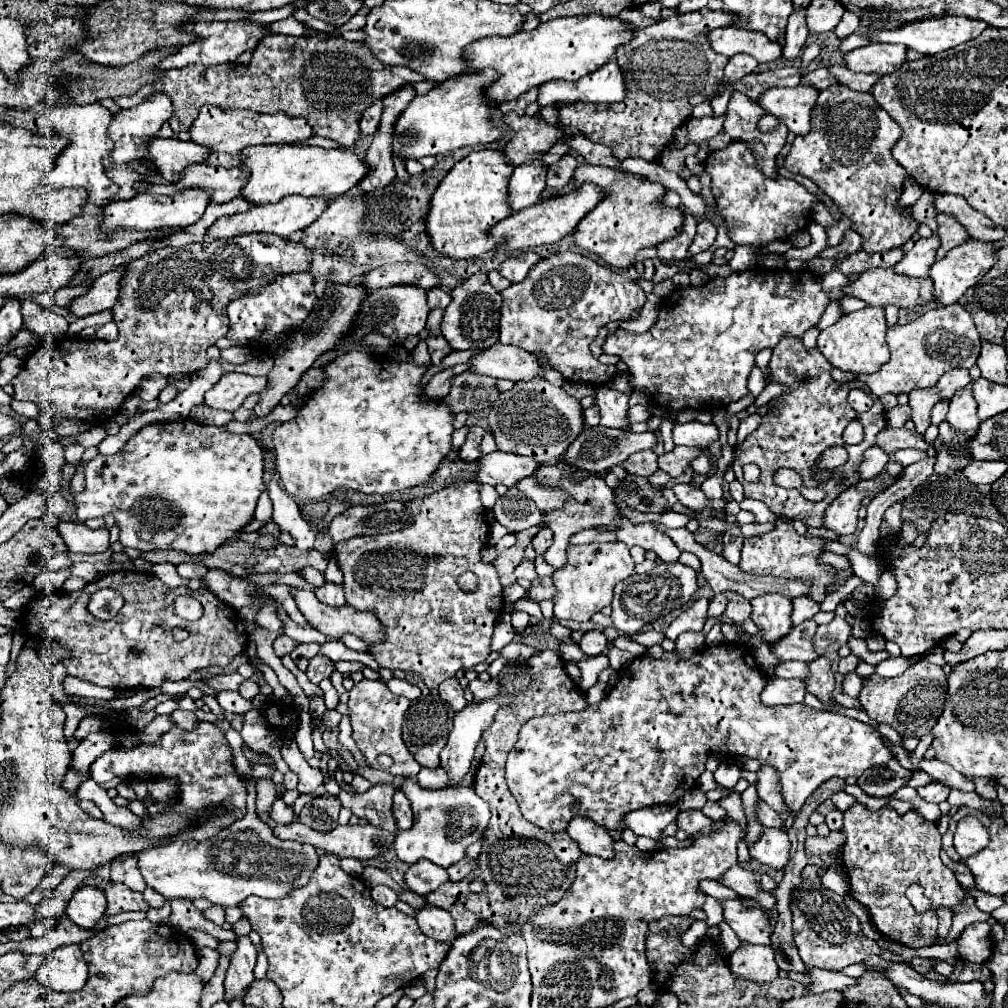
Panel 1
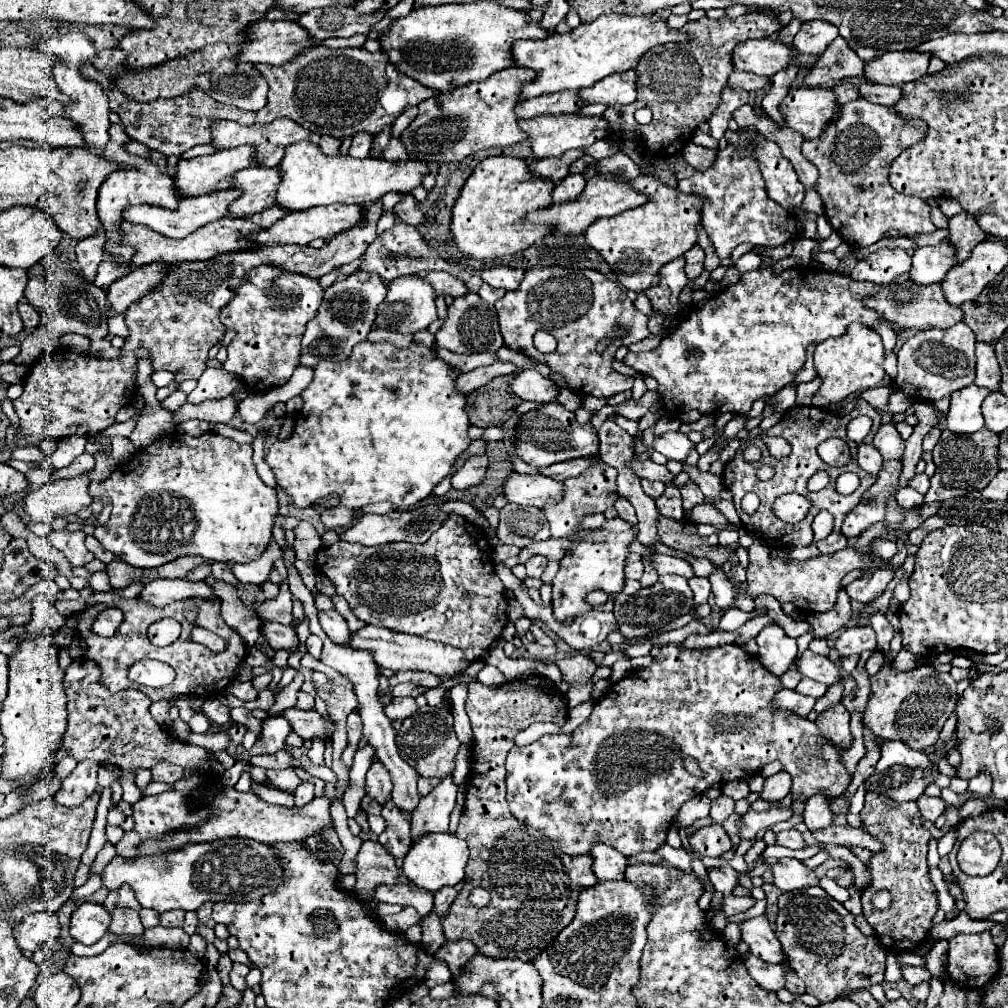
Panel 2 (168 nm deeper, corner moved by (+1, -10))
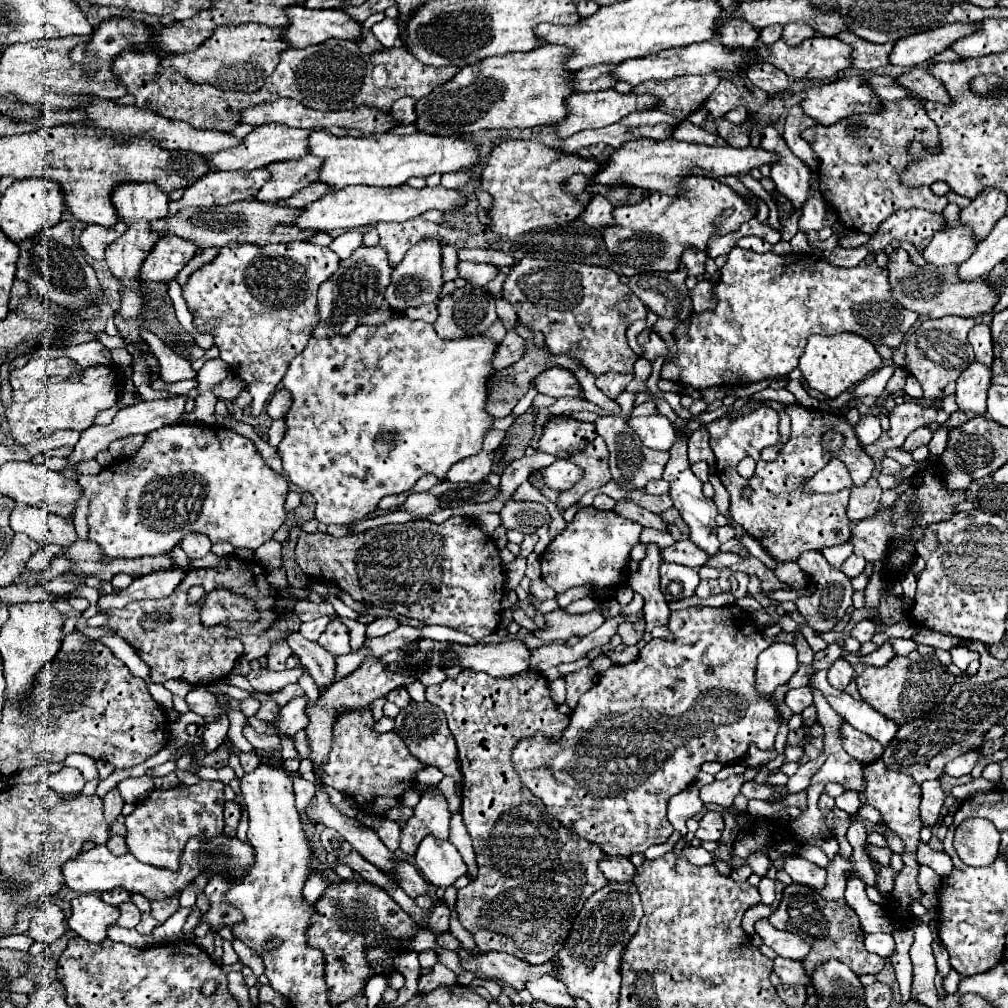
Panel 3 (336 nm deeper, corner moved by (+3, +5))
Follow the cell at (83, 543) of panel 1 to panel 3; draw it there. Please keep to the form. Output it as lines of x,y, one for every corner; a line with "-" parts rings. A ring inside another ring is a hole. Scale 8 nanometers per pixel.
17,504
11,512
11,528
13,532
23,532
31,536
37,544
67,546
77,540
71,520
63,520
61,516
43,512
35,506

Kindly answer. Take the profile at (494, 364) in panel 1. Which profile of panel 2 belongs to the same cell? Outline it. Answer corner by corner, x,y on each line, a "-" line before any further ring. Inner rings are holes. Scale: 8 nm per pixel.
525,369
521,373
515,373
515,377
511,379
511,389
515,395
519,395
525,401
535,401
535,403
549,403
557,399
557,385
543,377
541,373
533,371
533,369

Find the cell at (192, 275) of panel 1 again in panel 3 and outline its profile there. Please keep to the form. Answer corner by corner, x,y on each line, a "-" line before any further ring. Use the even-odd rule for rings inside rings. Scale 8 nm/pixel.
33,358
29,360
23,368
15,368
9,372
9,384
11,384
11,404
7,406
7,420
11,428
11,436
19,444
31,444
39,438
49,436
55,430
77,430
83,432
93,424
93,418
97,412
111,408
117,398
119,398
119,380
117,372
111,366
97,366
97,368
87,368
83,370
83,376
77,382
69,382
69,376
77,374
83,370
75,360
69,358
59,358
59,360
49,360
49,358

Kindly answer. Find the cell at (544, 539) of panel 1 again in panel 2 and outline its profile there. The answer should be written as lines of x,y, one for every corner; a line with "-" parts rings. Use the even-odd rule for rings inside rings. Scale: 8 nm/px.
533,555
529,561
525,561
527,567
527,577
541,577
541,573
545,571
549,559
543,555

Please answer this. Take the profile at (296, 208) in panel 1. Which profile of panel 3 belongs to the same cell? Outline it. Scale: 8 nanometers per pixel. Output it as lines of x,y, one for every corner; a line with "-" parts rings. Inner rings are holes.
407,184
399,188
367,188
367,186
351,186
343,190
333,190
321,200
309,204
303,210
303,216
299,216
299,228
311,228
319,232
331,232
331,230
357,230
363,226
371,226
377,222
405,222
411,220
427,210
441,210
449,212
455,208
461,208
467,202
467,198
457,192
443,186
435,188
411,188

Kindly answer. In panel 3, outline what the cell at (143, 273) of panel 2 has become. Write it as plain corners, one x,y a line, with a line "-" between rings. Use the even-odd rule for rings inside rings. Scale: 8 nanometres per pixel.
163,236
141,268
143,282
169,282
195,256
197,246
179,236

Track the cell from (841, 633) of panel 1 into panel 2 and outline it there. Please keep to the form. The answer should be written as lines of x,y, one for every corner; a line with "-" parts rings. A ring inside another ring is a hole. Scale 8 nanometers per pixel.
845,627
833,641
833,649
839,655
859,655
863,651
877,649
877,637
871,627

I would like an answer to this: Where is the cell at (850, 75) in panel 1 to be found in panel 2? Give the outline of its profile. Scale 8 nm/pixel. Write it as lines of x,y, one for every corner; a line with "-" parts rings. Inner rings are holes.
861,83
861,85
857,85
857,91
863,99
867,99
871,103
879,103
879,105
895,105
901,99
901,87

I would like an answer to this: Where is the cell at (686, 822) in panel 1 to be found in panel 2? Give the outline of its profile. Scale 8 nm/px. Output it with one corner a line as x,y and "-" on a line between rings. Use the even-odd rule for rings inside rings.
707,825
689,835
691,849
699,855
707,857
721,857
725,851
731,849
731,839
721,825

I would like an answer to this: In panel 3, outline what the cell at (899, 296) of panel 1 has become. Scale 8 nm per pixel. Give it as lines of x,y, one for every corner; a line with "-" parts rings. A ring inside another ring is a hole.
901,247
896,248
889,256
889,276
891,276
891,290
895,300
903,304
907,310
915,310
917,314
925,314
931,318
943,318
949,314
963,316
963,318
981,318
989,314
995,304
999,302
997,290
985,282
985,278
975,278
965,282
957,274
957,266
943,266
937,268
933,264
913,266
908,253

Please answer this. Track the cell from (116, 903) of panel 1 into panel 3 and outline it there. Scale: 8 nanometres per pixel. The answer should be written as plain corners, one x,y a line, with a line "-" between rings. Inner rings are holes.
125,902
119,906
121,916
119,916
119,926
123,928
135,928
141,922
141,912
135,908
135,904

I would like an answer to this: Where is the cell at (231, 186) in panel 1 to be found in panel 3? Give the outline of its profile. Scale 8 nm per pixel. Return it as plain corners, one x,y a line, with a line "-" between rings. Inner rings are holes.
303,156
299,160
283,160
277,164
269,164
267,170
271,172
271,180
255,194
255,200
285,200
297,194
301,188
319,180
319,170
323,160
317,156

